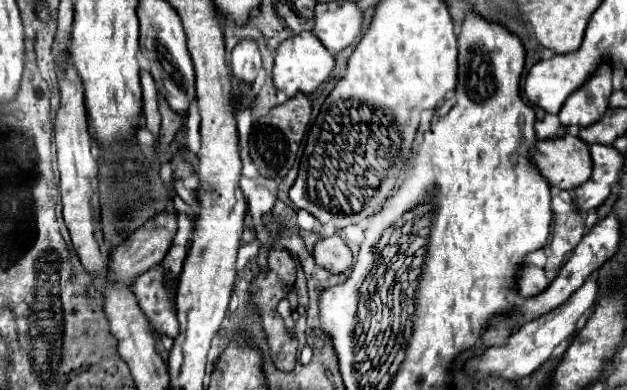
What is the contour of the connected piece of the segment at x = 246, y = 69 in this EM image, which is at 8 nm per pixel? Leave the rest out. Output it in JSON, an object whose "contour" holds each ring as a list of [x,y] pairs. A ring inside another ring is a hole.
{"contour":[[[242,40],[240,44],[236,44],[236,48],[232,50],[232,74],[238,82],[244,82],[248,86],[254,84],[260,68],[262,68],[262,60],[260,60],[260,50],[258,44],[254,40]]]}

